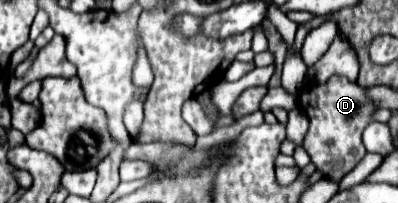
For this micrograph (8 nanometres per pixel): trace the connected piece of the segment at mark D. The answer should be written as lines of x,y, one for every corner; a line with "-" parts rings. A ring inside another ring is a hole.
334,75
325,84
306,84
298,94
298,106
310,120
302,146
310,154
316,170
328,180
340,182
366,154
362,133
372,122
374,112
379,110
366,96
366,89
346,77

